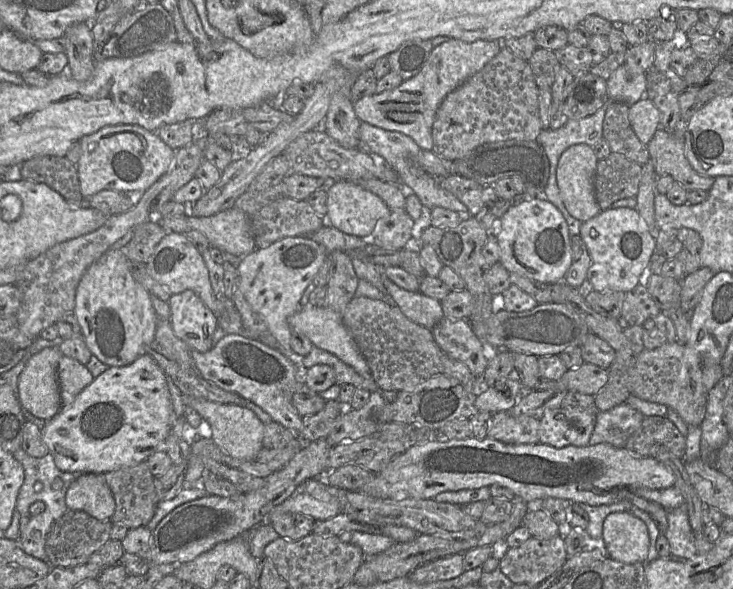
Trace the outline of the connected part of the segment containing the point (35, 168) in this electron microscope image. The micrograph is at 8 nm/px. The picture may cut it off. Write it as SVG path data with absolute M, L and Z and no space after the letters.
M40 155L25 160L20 164L22 180L45 184L58 192L71 206L83 206L84 199L80 189L77 167L65 157Z

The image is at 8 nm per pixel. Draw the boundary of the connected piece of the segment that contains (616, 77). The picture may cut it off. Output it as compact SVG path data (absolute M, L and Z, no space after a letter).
M626 64L620 65L607 79L608 99L613 102L631 105L643 98L645 93L645 72L634 72Z

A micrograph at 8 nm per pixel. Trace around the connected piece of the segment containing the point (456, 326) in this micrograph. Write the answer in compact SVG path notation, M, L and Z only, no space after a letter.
M444 317L431 332L443 353L464 363L475 378L483 376L488 360L482 342L474 334L466 319Z

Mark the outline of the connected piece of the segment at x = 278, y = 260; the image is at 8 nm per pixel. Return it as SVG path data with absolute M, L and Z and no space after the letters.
M293 236L277 240L266 247L256 248L240 258L237 264L241 291L284 349L283 355L294 364L296 382L305 383L308 369L303 364L304 356L291 349L291 327L288 318L300 309L299 301L304 290L311 283L326 257L327 250L309 236Z

